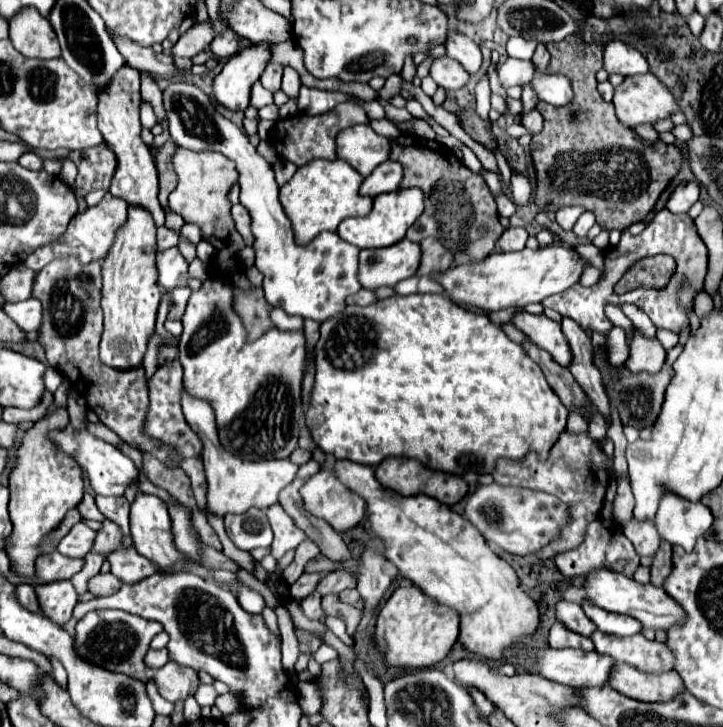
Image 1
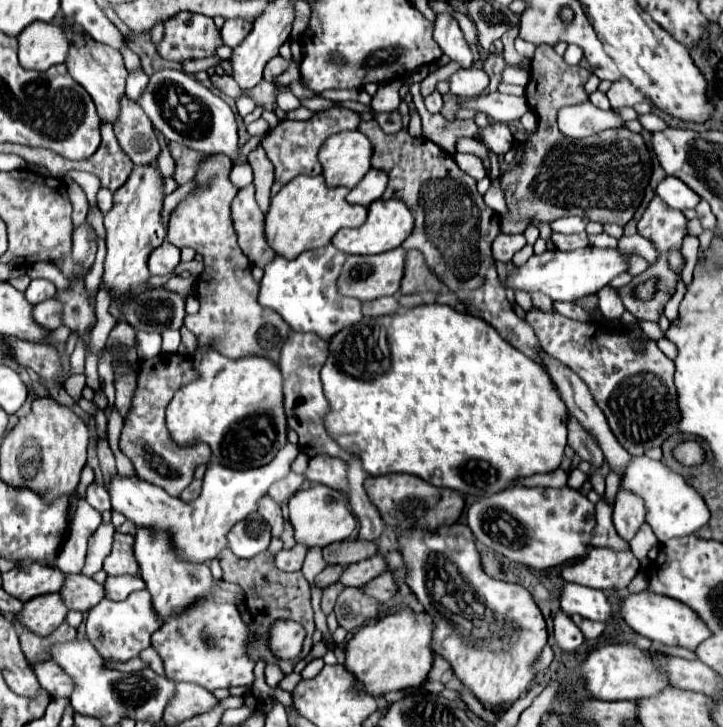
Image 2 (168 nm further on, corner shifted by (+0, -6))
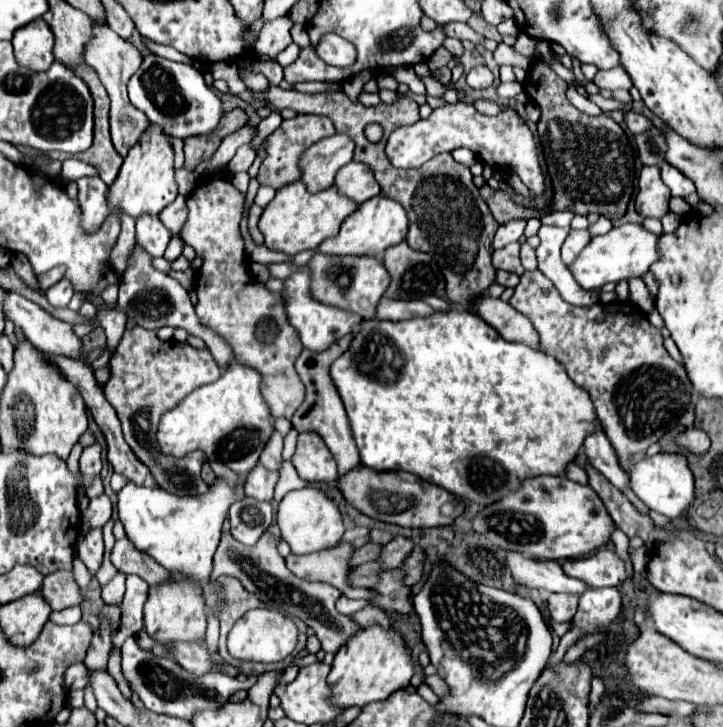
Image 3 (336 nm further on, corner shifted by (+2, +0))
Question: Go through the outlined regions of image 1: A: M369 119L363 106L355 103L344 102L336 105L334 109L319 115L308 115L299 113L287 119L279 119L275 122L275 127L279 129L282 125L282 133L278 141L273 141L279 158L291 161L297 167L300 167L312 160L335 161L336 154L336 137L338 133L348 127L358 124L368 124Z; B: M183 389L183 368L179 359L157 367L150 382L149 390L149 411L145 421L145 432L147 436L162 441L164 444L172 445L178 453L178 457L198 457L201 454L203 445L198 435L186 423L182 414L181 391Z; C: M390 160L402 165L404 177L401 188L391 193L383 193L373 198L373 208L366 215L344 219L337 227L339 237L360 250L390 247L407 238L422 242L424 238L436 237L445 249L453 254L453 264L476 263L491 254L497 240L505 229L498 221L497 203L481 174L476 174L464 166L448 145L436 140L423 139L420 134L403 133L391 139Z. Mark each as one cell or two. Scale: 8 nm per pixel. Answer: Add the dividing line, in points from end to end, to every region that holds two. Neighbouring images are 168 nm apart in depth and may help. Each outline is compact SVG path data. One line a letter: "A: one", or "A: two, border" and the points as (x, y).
A: one
B: one
C: two, border (401, 188), (417, 187), (423, 193), (424, 204), (420, 215), (407, 229), (405, 237)

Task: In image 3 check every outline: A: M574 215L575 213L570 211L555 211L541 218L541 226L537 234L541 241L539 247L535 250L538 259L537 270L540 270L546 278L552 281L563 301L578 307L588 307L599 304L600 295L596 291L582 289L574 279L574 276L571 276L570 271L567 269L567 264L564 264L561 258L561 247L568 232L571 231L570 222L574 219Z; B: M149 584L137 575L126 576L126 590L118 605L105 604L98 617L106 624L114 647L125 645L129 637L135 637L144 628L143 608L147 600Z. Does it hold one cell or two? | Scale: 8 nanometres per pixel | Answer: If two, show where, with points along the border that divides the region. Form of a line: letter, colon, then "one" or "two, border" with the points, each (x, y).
A: two, border (541, 224), (555, 226), (569, 227)
B: one

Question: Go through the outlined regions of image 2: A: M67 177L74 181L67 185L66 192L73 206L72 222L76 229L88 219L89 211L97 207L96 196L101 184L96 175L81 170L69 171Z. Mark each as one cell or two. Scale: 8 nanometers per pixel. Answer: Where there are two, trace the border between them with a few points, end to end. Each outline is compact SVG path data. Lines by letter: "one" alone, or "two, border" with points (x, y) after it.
A: two, border (74, 180), (83, 190), (90, 209)

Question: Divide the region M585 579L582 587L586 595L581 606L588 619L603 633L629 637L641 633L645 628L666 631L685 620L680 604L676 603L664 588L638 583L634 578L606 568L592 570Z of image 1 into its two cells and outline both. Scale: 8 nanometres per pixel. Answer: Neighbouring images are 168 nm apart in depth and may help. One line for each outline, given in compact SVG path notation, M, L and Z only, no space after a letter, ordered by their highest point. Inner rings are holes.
M606 568L592 570L585 576L585 579L586 581L582 585L584 591L586 591L585 601L610 613L634 617L634 619L640 621L643 629L666 631L685 620L685 614L680 604L676 603L670 597L670 594L664 591L664 588L638 583L634 578L628 578L621 573Z
M585 600L581 603L581 606L588 619L591 619L598 630L603 631L603 633L629 637L641 633L643 630L640 621L637 621L634 617L604 611L604 609L595 607Z

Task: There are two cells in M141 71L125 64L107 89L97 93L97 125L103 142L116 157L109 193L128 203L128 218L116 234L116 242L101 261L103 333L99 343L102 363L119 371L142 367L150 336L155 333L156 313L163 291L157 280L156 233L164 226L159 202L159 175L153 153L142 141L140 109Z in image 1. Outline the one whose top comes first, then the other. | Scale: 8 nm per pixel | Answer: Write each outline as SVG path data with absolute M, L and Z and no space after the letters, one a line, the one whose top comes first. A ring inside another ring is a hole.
M125 64L112 78L107 89L97 93L97 125L103 142L108 145L116 157L116 169L113 174L109 193L114 197L126 201L128 206L142 207L152 216L157 228L164 226L164 211L159 202L159 175L153 153L142 141L140 109L141 98L141 71Z
M129 206L127 221L116 242L101 261L103 333L99 343L102 363L119 371L142 367L150 336L155 333L156 313L163 291L157 280L156 233L152 216L142 207Z

